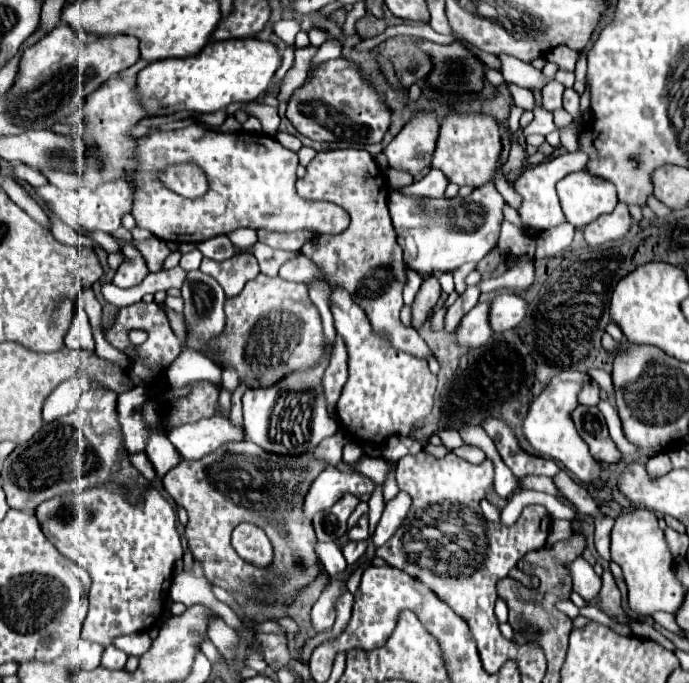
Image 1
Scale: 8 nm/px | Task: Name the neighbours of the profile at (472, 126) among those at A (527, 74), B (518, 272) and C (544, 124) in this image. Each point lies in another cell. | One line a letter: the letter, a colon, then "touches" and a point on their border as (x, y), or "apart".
A: apart
B: apart
C: apart

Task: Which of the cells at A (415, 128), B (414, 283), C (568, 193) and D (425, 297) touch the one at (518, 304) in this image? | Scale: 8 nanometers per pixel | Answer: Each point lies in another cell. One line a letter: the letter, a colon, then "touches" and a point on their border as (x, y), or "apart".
A: apart
B: apart
C: apart
D: apart

